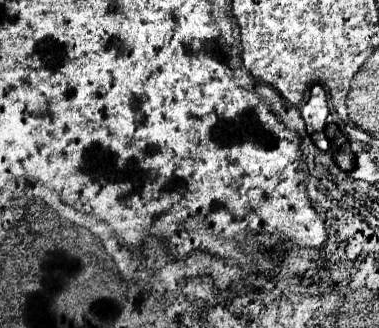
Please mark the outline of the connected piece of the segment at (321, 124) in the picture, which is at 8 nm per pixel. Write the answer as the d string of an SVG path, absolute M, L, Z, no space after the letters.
M314 85L310 91L310 99L306 105L302 105L302 119L306 121L306 131L312 137L312 141L316 143L318 149L326 151L328 149L328 139L324 135L324 127L326 127L326 117L328 117L328 99L326 99L326 91L322 85Z

